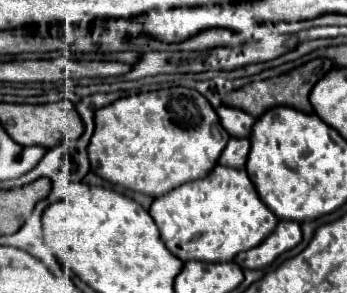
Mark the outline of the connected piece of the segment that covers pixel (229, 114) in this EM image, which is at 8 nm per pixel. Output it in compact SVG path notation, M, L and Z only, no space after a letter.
M220 106L216 108L222 126L226 128L226 132L230 136L238 136L238 138L248 138L252 124L256 122L248 112L240 110L240 108L232 108L232 106Z

